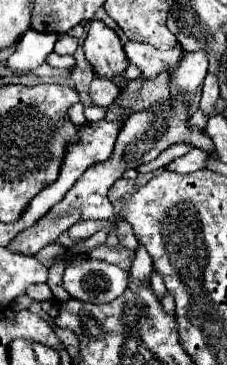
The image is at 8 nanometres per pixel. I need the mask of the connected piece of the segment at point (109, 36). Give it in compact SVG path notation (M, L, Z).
M99 19L89 21L89 31L83 49L91 67L105 77L121 75L127 67L127 57L123 53L119 35Z

